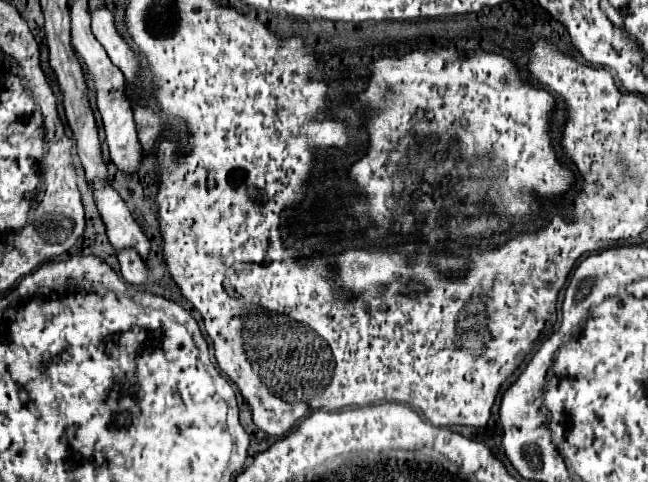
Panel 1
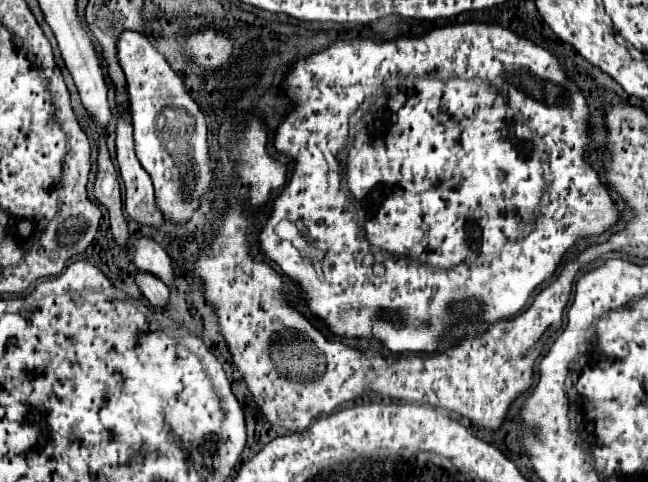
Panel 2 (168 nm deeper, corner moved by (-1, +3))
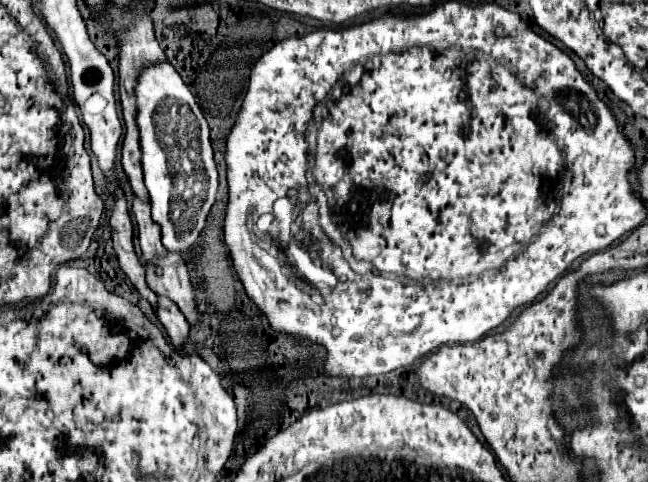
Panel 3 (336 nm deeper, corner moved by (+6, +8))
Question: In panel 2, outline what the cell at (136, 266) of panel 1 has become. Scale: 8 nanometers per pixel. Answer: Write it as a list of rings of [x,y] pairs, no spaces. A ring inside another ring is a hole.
[[[137,271],[135,273],[135,283],[139,285],[141,293],[147,297],[147,301],[153,307],[165,307],[167,299],[169,299],[169,287],[155,275],[145,273],[145,271]]]

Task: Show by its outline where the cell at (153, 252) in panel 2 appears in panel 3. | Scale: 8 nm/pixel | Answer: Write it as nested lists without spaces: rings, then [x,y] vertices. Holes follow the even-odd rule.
[[[166,254],[164,258],[154,260],[152,266],[146,266],[146,280],[148,286],[158,294],[166,296],[182,310],[186,320],[194,326],[198,324],[198,310],[196,310],[196,292],[190,282],[190,274],[186,262],[180,254]],[[156,264],[162,268],[162,276],[154,272]]]

